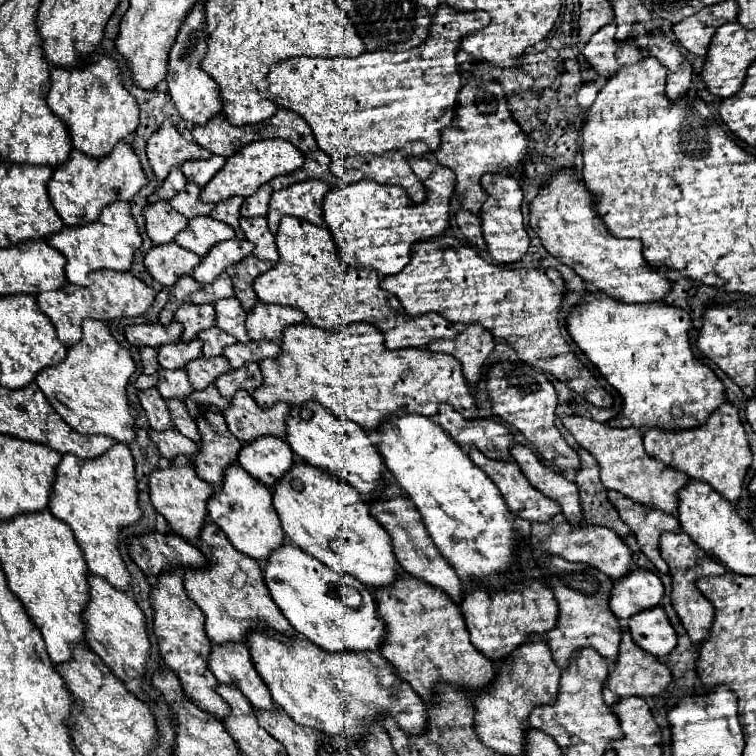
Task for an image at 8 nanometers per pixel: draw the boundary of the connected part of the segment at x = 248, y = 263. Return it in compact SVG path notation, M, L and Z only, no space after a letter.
M248 255L246 259L242 259L236 265L232 265L232 267L226 269L226 273L230 275L230 279L234 283L234 297L240 301L240 305L246 311L250 311L250 307L254 307L254 303L258 303L258 297L256 297L256 293L252 289L254 279L258 275L266 273L272 267L274 267L274 263L256 259L254 255Z

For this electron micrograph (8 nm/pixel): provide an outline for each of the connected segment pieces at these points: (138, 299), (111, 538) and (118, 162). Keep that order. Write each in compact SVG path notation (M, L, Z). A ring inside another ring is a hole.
M94 271L90 275L94 275L94 281L90 287L78 287L78 285L66 283L56 291L42 291L36 295L40 311L50 317L60 341L68 347L80 341L84 319L90 317L100 321L112 321L116 317L138 317L152 305L156 297L156 291L146 283L142 283L140 279L136 279L130 271L124 271L124 273Z
M116 443L96 459L80 459L72 453L64 453L58 463L48 509L72 527L74 539L94 575L104 577L118 589L126 589L126 585L130 585L128 569L118 551L118 531L124 525L136 523L142 517L142 511L138 507L134 459L128 445Z
M122 141L102 159L94 159L78 149L72 149L66 163L54 169L54 175L48 181L48 195L62 221L68 227L74 227L96 221L102 209L112 201L130 201L146 183L148 179L140 167L138 155L132 145Z

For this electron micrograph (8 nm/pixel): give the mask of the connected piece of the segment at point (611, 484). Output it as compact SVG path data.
M568 415L562 419L568 433L576 439L580 447L584 447L600 465L600 479L606 489L614 489L646 507L654 507L664 513L676 515L678 509L678 491L688 483L688 475L666 467L666 463L650 457L642 445L642 433L638 429L620 429L610 427L606 423L592 421L580 415Z

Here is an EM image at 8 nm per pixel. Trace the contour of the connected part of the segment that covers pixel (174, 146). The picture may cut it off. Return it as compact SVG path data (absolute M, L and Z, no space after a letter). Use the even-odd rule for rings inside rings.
M164 121L158 131L148 139L148 161L156 179L166 179L172 167L182 165L188 159L208 159L212 153L194 141L186 141L172 121Z

